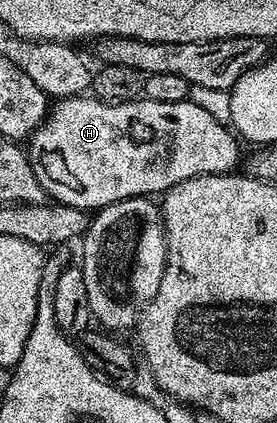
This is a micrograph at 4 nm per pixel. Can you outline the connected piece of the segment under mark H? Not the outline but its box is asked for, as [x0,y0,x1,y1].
[26,95,242,211]

